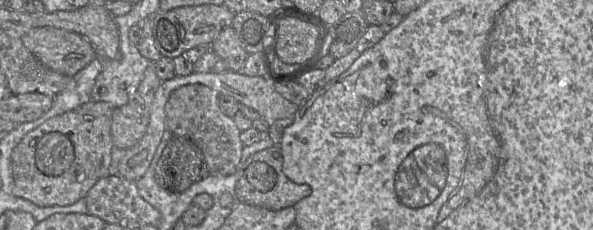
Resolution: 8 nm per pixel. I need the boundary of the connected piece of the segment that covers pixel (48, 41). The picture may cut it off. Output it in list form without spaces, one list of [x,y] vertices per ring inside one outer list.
[[[38,27],[24,34],[21,40],[44,66],[71,77],[97,57],[85,37],[65,29]]]

